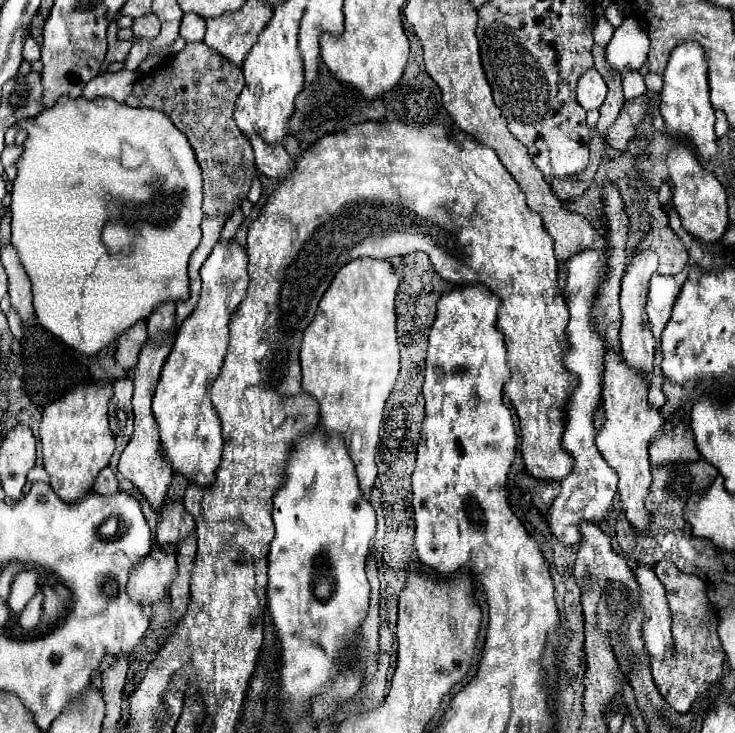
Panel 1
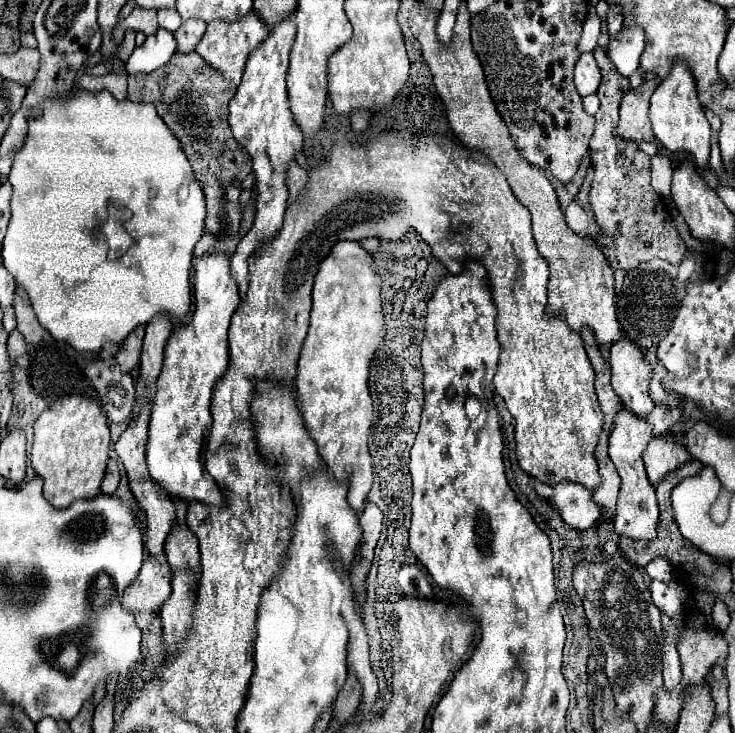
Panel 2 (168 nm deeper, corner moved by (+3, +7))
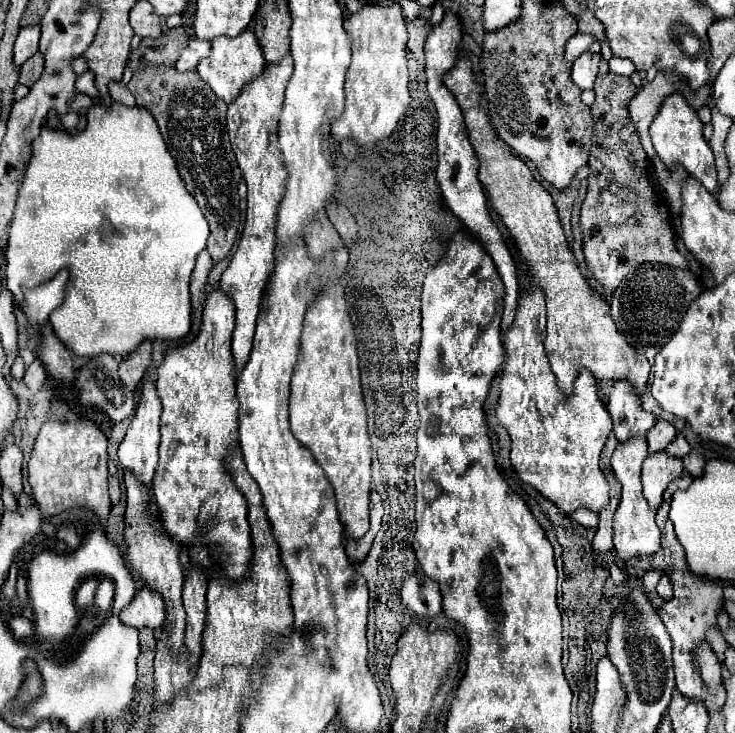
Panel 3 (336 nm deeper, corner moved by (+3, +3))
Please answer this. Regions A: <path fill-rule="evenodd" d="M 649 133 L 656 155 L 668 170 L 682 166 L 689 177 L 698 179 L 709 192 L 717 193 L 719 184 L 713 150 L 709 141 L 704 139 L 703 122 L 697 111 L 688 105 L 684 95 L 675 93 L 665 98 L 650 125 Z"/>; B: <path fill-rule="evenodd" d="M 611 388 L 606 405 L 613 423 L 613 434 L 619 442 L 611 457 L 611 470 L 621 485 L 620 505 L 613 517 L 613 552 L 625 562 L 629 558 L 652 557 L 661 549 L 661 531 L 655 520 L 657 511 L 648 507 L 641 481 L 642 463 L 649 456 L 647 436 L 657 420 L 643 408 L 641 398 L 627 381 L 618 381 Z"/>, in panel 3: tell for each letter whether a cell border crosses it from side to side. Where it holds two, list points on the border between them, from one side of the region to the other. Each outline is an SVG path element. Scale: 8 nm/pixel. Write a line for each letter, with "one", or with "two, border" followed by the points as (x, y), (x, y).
A: one
B: two, border (646, 439), (634, 436), (619, 443)

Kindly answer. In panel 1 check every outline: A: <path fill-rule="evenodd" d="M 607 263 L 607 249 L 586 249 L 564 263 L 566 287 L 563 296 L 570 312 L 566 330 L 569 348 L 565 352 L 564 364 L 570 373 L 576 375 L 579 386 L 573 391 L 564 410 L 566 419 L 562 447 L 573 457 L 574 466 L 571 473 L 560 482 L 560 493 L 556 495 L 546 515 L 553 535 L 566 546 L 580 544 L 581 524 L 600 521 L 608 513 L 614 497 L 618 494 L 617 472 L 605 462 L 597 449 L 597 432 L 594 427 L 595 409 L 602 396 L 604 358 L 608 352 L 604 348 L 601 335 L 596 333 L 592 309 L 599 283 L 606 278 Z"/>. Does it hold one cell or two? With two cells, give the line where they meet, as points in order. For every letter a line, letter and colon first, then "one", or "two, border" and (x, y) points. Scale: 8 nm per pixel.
A: one

